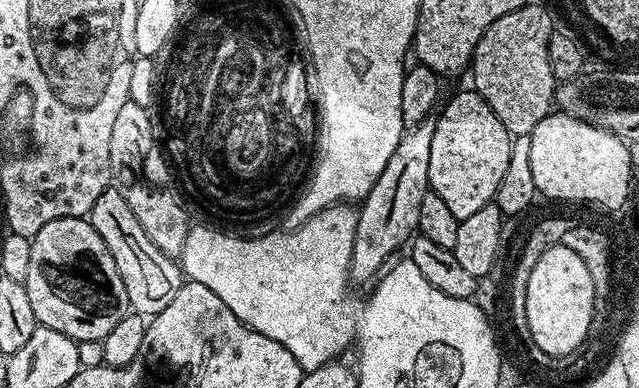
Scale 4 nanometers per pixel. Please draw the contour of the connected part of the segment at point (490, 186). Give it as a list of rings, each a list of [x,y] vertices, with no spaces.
[[[472,88],[459,91],[443,106],[436,115],[435,132],[431,136],[429,189],[434,190],[460,220],[496,199],[499,180],[503,180],[507,160],[511,160],[513,138],[507,128],[503,128],[499,116],[491,112],[487,100]]]

